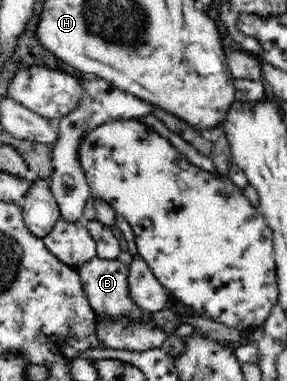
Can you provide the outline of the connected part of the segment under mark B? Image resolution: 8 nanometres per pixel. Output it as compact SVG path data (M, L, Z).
M98 256L92 257L88 263L84 263L82 267L78 267L78 274L82 280L82 288L88 296L88 303L96 314L103 317L116 318L121 314L131 318L131 321L151 323L151 312L141 310L136 307L136 303L132 301L132 296L128 292L128 266L120 262L118 259L100 259Z

